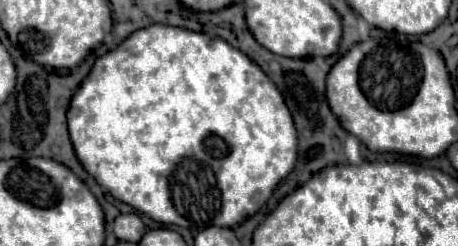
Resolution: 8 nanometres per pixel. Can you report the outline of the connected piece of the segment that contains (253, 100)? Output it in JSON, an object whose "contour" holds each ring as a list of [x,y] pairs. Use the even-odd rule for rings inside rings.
{"contour":[[[154,24],[154,26],[134,32],[116,50],[108,52],[106,56],[94,62],[92,72],[80,84],[78,92],[74,94],[70,102],[68,130],[70,130],[70,140],[74,144],[76,156],[82,162],[84,170],[102,188],[106,188],[116,200],[122,200],[124,204],[132,206],[134,210],[142,214],[148,214],[156,222],[176,224],[176,226],[192,228],[192,230],[204,230],[208,226],[228,226],[230,228],[254,216],[256,210],[270,198],[272,190],[280,184],[280,180],[284,180],[292,172],[296,164],[296,146],[298,146],[296,128],[290,118],[290,112],[286,110],[282,94],[262,74],[262,70],[258,70],[258,66],[254,66],[254,62],[246,58],[246,54],[242,54],[238,48],[230,46],[228,42],[220,38],[212,38],[202,32],[190,32],[184,28],[174,28],[174,26],[164,26],[164,24]]]}

